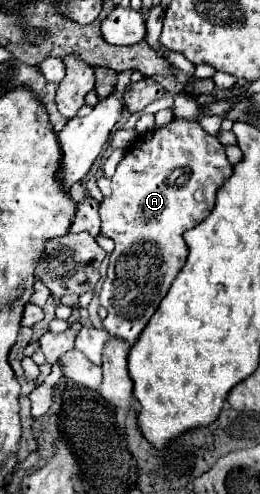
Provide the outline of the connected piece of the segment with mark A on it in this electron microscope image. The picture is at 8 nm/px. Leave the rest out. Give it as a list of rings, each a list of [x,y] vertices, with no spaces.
[[[173,120],[163,128],[151,130],[151,134],[145,134],[123,156],[115,176],[111,178],[113,192],[99,206],[101,232],[115,242],[115,250],[109,258],[111,262],[107,278],[101,288],[101,306],[109,310],[109,316],[103,320],[103,326],[111,336],[127,340],[129,344],[137,342],[141,330],[155,314],[159,302],[165,298],[171,282],[187,260],[189,250],[183,240],[183,234],[209,216],[215,206],[217,190],[231,174],[233,166],[227,164],[223,144],[215,136],[207,134],[199,126],[199,122],[193,120]]]

